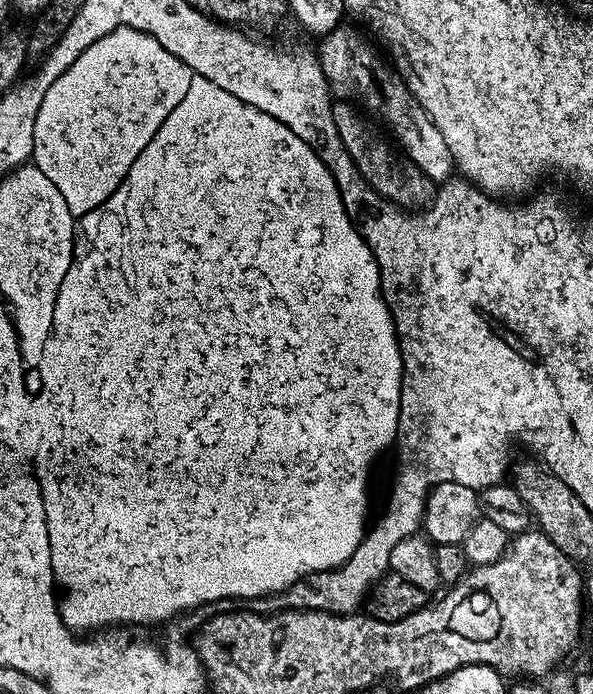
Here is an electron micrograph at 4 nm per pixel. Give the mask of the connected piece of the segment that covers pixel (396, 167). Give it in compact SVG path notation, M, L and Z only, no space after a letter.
M338 100L332 105L335 129L364 180L388 203L395 204L398 208L420 210L431 204L436 196L437 183L407 156L398 152L396 154L392 150L393 145L390 142L389 145L378 135L359 111L361 109L351 101Z

